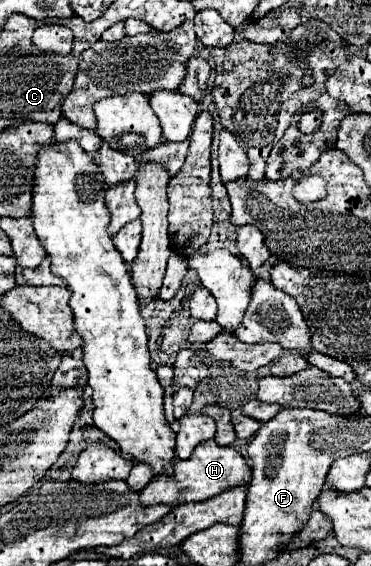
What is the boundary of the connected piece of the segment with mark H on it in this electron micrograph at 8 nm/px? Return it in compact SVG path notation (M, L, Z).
M207 440L205 444L199 444L193 450L193 456L189 460L175 460L175 474L173 476L157 476L153 478L143 490L141 490L141 504L143 506L155 506L155 504L165 504L165 506L181 506L187 502L203 502L209 500L229 488L235 486L247 486L251 480L251 468L247 466L245 458L233 450L233 448L223 448L215 440Z

